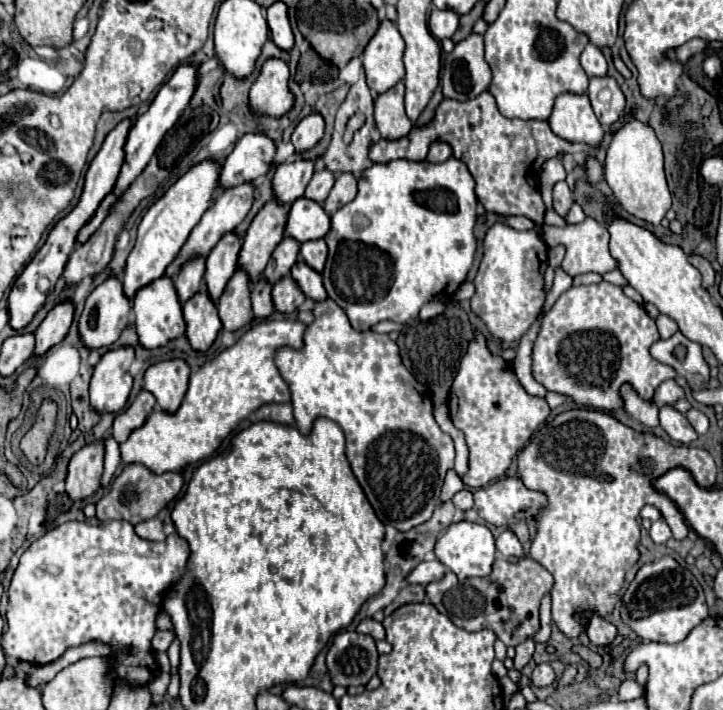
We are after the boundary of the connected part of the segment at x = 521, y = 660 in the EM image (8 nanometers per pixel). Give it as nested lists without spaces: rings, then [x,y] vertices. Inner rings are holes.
[[[528,638],[528,640],[524,640],[522,644],[518,644],[518,646],[516,646],[514,668],[516,668],[516,670],[522,670],[522,668],[528,664],[528,660],[532,658],[532,654],[534,654],[534,640],[532,640],[532,638]]]

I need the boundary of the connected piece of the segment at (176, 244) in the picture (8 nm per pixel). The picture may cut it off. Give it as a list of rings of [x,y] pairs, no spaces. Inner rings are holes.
[[[204,160],[190,168],[174,186],[168,188],[168,192],[156,200],[150,210],[144,214],[140,222],[140,232],[136,238],[136,246],[128,256],[126,272],[124,272],[124,292],[126,298],[132,300],[140,288],[146,284],[152,284],[154,280],[164,276],[166,266],[178,256],[182,244],[186,242],[192,228],[200,222],[202,214],[208,210],[210,200],[214,198],[214,192],[218,188],[218,174],[220,164],[216,160]]]

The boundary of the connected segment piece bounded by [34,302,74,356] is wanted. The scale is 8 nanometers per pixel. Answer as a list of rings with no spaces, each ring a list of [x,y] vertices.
[[[70,302],[58,304],[50,310],[50,314],[34,332],[34,338],[36,338],[34,356],[44,356],[52,346],[60,344],[66,338],[72,324],[72,316],[74,316],[74,306]]]

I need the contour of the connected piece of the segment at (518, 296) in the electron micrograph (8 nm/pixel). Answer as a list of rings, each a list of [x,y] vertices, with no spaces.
[[[496,222],[484,238],[484,258],[474,278],[476,292],[470,300],[472,312],[486,324],[496,340],[520,342],[530,324],[540,314],[546,290],[544,268],[548,262],[548,246],[536,230],[514,230]]]

